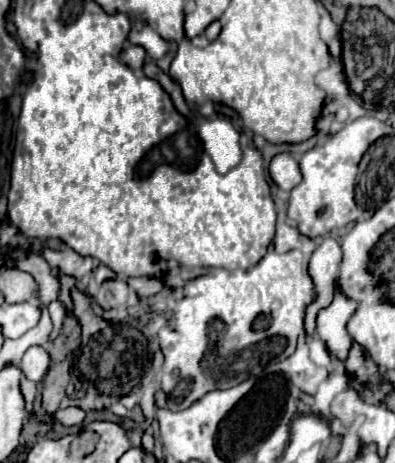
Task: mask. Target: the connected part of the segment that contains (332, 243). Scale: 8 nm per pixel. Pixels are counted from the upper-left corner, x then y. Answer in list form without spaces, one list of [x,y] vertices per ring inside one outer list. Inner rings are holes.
[[[325,238],[315,248],[315,252],[309,260],[309,274],[313,276],[313,284],[317,288],[317,300],[307,308],[307,314],[305,314],[305,334],[307,336],[315,332],[317,312],[327,308],[333,302],[339,262],[341,262],[341,246],[333,238]]]

